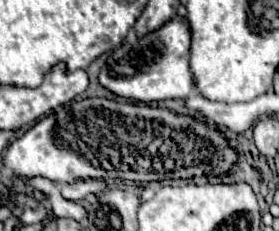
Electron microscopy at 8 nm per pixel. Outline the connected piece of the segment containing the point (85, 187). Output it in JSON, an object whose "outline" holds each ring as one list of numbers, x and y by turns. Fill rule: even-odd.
{"outline":[[79,180,75,184,65,184,61,190,63,190,63,196,67,200,73,200,73,202,79,202,83,200,89,192,97,194,97,192,103,192,107,188,107,180]]}

